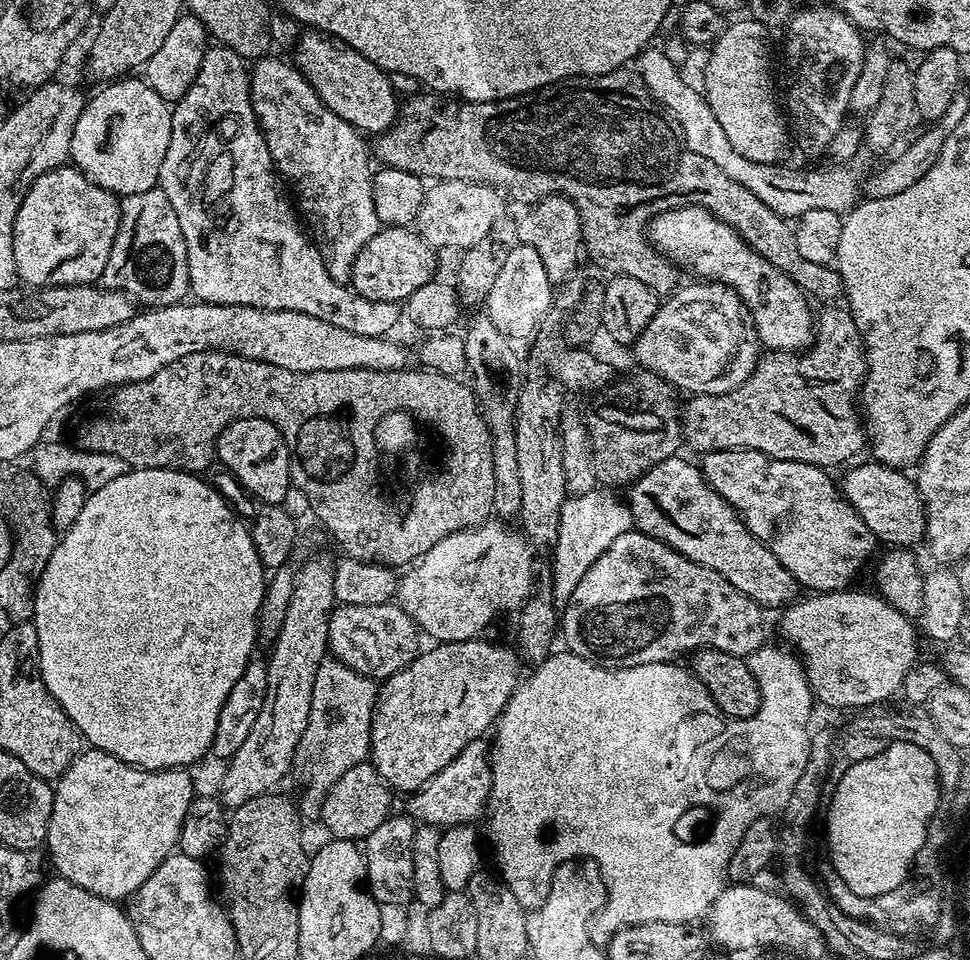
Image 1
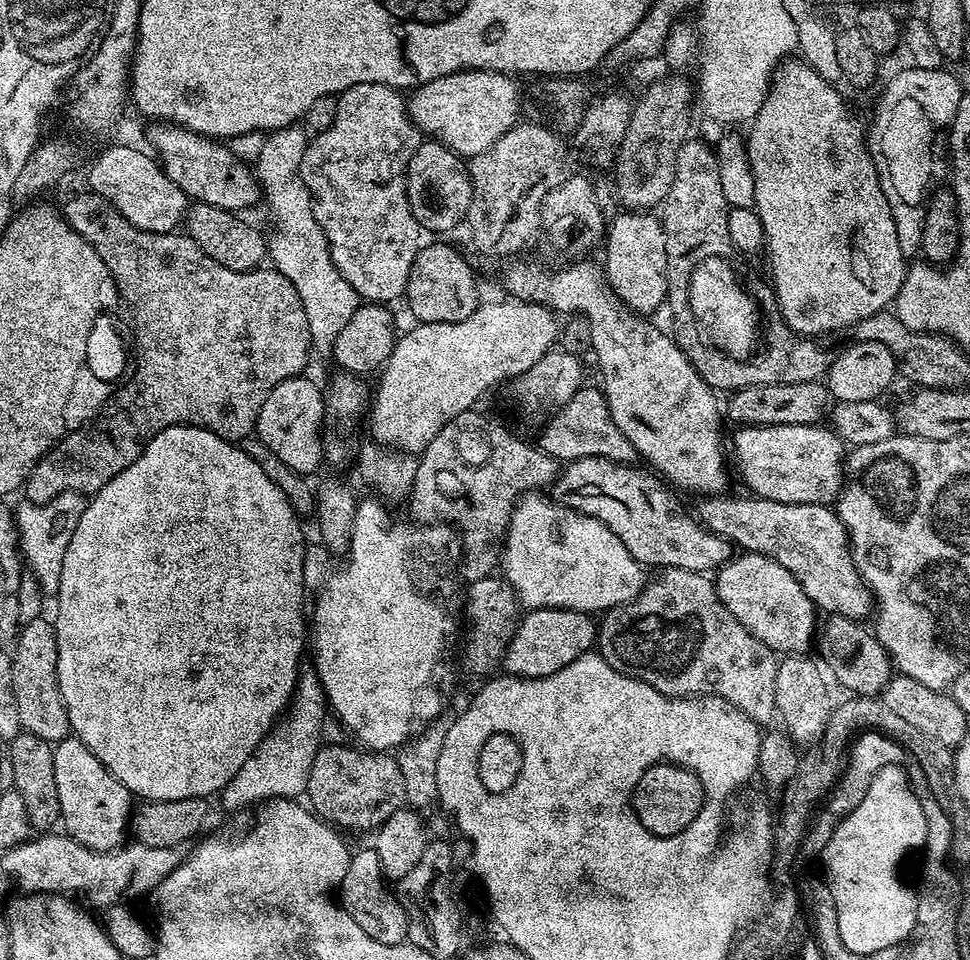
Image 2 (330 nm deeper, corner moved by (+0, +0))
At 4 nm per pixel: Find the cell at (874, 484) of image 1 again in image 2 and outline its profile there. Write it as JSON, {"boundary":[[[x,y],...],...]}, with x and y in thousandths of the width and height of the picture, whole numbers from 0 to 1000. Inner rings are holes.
{"boundary":[[[832,442],[831,444],[763,444],[758,447],[759,455],[753,458],[753,475],[759,478],[759,488],[767,499],[767,504],[776,518],[811,525],[853,525],[857,526],[865,517],[867,508],[872,503],[872,464],[857,445],[845,442]]]}

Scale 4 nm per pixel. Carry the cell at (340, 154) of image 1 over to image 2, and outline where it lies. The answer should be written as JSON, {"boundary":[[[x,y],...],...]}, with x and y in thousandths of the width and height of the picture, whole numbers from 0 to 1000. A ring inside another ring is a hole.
{"boundary":[[[370,88],[364,92],[359,92],[356,96],[349,97],[345,109],[346,118],[339,133],[334,139],[321,143],[318,147],[318,154],[311,160],[309,184],[315,194],[315,198],[323,206],[322,222],[324,227],[328,227],[328,235],[332,235],[332,244],[336,244],[336,252],[340,256],[340,269],[344,269],[344,277],[348,281],[348,285],[353,285],[353,290],[357,290],[357,294],[361,294],[361,298],[365,298],[365,302],[371,307],[372,314],[399,318],[401,316],[400,313],[408,313],[411,308],[413,311],[420,305],[423,277],[435,257],[435,249],[433,250],[435,239],[423,219],[421,193],[419,191],[421,170],[435,148],[435,139],[421,124],[421,109],[418,101],[401,88]]]}

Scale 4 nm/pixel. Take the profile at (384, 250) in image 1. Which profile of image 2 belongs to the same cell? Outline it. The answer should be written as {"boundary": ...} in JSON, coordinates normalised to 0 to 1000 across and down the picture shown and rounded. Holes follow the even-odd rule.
{"boundary":[[[441,253],[434,257],[423,277],[420,313],[422,323],[435,338],[476,335],[476,331],[485,331],[485,327],[489,327],[489,323],[497,316],[495,304],[491,301],[491,288],[478,272],[477,265],[462,254]]]}

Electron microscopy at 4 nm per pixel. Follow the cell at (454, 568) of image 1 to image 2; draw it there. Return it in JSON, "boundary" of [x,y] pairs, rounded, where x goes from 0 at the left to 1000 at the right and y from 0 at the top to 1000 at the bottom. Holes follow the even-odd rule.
{"boundary":[[[557,510],[541,513],[532,524],[522,563],[526,575],[528,571],[526,607],[544,635],[582,633],[622,640],[638,629],[648,629],[666,607],[665,593],[645,573],[637,556],[616,544],[616,540],[576,525]]]}

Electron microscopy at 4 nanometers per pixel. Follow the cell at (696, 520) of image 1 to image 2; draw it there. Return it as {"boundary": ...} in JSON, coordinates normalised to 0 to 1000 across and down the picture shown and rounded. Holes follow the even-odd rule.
{"boundary":[[[596,477],[573,497],[567,516],[576,525],[616,540],[616,544],[641,560],[645,573],[649,573],[661,589],[677,588],[675,591],[680,594],[702,592],[712,596],[737,597],[755,582],[756,568],[726,549],[710,530],[709,534],[693,518],[694,509],[688,503],[668,492],[663,492],[660,485],[638,483],[625,477]]]}

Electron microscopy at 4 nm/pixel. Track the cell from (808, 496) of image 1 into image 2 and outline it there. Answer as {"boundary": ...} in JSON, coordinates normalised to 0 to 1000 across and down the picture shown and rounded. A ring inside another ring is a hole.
{"boundary":[[[532,269],[527,272],[528,275],[520,283],[520,300],[525,305],[525,309],[531,310],[537,315],[543,315],[546,317],[560,317],[562,321],[569,322],[570,326],[578,327],[577,325],[584,325],[582,327],[593,327],[596,329],[603,329],[608,335],[610,361],[609,366],[614,369],[614,379],[619,382],[619,396],[621,401],[621,407],[625,419],[627,420],[627,426],[629,427],[629,435],[633,435],[633,444],[637,444],[637,448],[641,448],[641,452],[645,452],[645,456],[649,456],[649,465],[654,465],[657,476],[662,479],[669,479],[673,483],[671,486],[675,489],[677,493],[686,501],[689,501],[692,505],[695,505],[698,509],[706,508],[709,513],[722,513],[726,517],[736,517],[747,511],[746,508],[751,504],[751,488],[746,484],[746,475],[748,479],[748,458],[742,455],[742,433],[744,438],[744,425],[738,422],[740,417],[739,409],[734,407],[732,402],[728,402],[728,398],[724,398],[724,394],[720,394],[720,385],[715,385],[715,381],[711,381],[711,377],[707,373],[707,369],[703,369],[703,365],[695,357],[692,349],[688,345],[685,346],[680,342],[675,342],[672,338],[667,338],[665,330],[659,325],[654,325],[647,321],[641,315],[641,310],[637,310],[637,306],[633,306],[633,302],[627,296],[627,289],[622,283],[618,274],[609,275],[606,269],[598,269],[593,273],[595,275],[586,275],[582,279],[577,279],[574,283],[568,283],[565,279],[560,279],[557,275],[547,275],[544,271],[536,271],[540,269]]]}

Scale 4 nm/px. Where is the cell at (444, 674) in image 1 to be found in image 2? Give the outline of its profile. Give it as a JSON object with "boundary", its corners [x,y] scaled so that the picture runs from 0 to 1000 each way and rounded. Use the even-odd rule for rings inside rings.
{"boundary":[[[549,633],[537,641],[518,696],[525,704],[541,704],[544,708],[563,706],[575,702],[579,694],[588,694],[592,685],[600,685],[611,678],[615,667],[616,650],[607,639],[582,633]]]}

